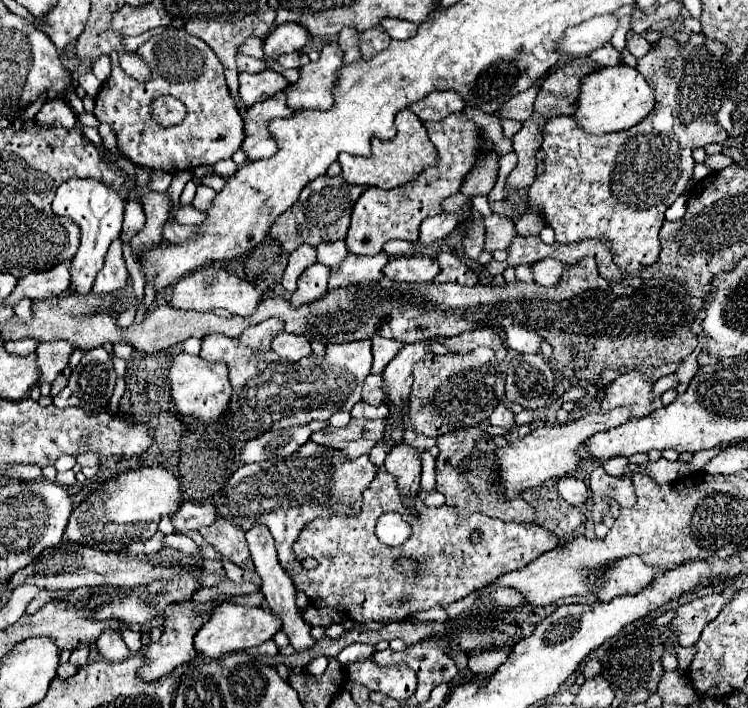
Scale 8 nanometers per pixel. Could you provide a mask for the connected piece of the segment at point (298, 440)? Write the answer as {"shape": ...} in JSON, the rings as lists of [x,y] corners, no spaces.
{"shape":[[[308,425],[264,433],[244,445],[240,463],[262,463],[272,457],[288,457],[298,451],[310,439],[310,435],[312,431],[308,429]]]}

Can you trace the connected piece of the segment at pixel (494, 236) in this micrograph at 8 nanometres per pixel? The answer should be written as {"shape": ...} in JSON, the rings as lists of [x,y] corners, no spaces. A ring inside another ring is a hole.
{"shape":[[[492,213],[490,217],[482,217],[482,225],[486,229],[486,249],[508,249],[512,239],[516,237],[514,223],[508,217],[502,217],[498,213]]]}

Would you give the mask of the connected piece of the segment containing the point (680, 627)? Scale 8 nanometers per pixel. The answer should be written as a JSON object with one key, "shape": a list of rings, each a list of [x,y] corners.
{"shape":[[[712,593],[680,605],[676,609],[676,617],[670,621],[670,629],[676,631],[678,643],[682,647],[694,645],[702,633],[702,627],[718,617],[726,601],[730,601],[730,597]]]}

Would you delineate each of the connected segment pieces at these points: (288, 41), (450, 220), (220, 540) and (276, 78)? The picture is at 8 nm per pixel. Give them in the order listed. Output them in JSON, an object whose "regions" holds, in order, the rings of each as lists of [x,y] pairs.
{"regions":[[[[288,23],[288,25],[278,25],[264,41],[264,51],[268,57],[278,59],[282,53],[294,53],[302,51],[306,43],[312,39],[310,31],[304,25],[298,23]]],[[[442,213],[442,215],[436,215],[436,217],[426,219],[426,221],[422,223],[422,227],[420,227],[418,243],[424,245],[424,247],[430,247],[434,241],[444,239],[446,235],[450,235],[452,229],[454,229],[462,219],[464,219],[464,217],[452,215],[452,213]]],[[[224,519],[216,521],[216,551],[242,569],[250,569],[250,571],[254,569],[246,547],[244,531],[230,521]]],[[[264,69],[258,75],[240,73],[240,99],[248,107],[258,101],[266,101],[266,99],[274,97],[274,93],[278,93],[286,87],[288,87],[288,81],[284,79],[284,75],[280,75],[276,71]]]]}

